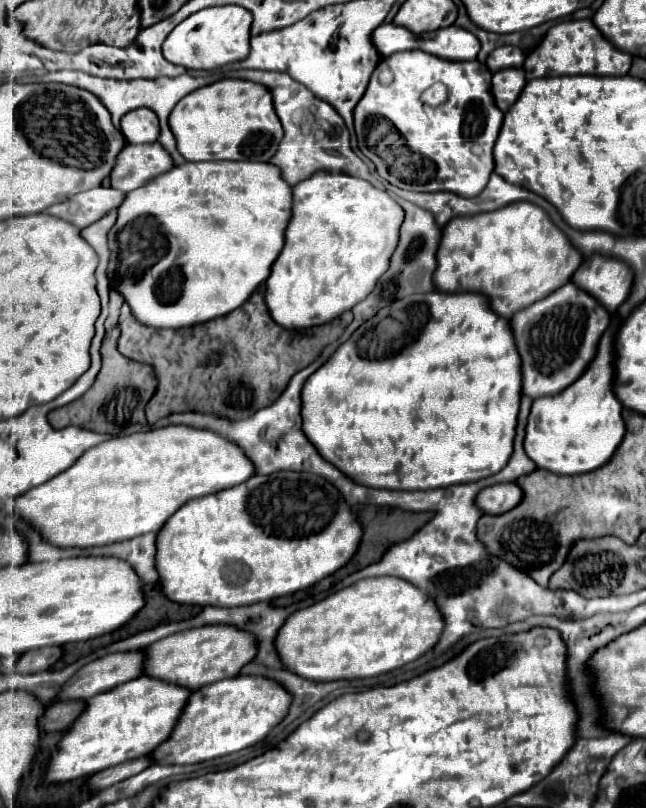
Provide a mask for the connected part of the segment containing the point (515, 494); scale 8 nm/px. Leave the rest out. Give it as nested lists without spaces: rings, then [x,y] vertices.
[[[502,482],[488,486],[478,494],[478,508],[482,508],[486,514],[504,514],[518,506],[522,498],[524,492],[516,482]]]

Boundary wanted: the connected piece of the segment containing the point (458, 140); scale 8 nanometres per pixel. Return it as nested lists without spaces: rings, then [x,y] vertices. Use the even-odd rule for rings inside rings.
[[[422,50],[398,52],[382,58],[370,78],[366,94],[354,110],[354,126],[358,136],[360,152],[376,164],[378,174],[392,186],[414,190],[414,192],[454,192],[464,198],[478,196],[494,170],[492,148],[502,126],[502,112],[492,102],[490,82],[492,72],[478,60],[472,62],[452,62],[442,60]],[[434,82],[444,82],[448,86],[448,102],[432,108],[420,102],[420,94]]]

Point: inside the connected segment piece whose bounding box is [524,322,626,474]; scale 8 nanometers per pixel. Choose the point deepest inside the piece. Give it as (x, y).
(578, 430)

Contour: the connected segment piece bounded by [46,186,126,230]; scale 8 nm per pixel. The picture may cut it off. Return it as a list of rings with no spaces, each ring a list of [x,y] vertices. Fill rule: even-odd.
[[[98,186],[92,190],[80,192],[72,198],[68,198],[66,202],[54,204],[46,212],[56,218],[62,218],[82,230],[82,228],[98,222],[100,218],[104,218],[110,210],[118,208],[124,202],[124,196],[126,194],[116,188]]]

